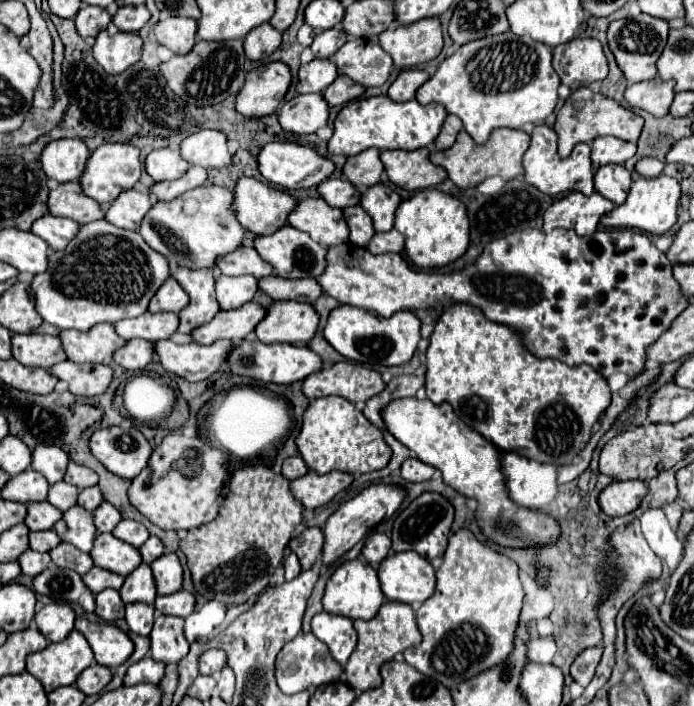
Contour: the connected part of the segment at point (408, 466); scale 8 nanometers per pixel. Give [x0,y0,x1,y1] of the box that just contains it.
[401,458,435,482]

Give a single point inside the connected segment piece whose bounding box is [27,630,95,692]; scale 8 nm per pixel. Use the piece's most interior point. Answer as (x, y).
(59, 664)

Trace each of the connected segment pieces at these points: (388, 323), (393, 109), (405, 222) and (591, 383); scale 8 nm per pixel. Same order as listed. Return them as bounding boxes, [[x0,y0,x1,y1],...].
[[323,304,421,368],[327,96,447,156],[395,188,469,268],[427,306,611,464]]

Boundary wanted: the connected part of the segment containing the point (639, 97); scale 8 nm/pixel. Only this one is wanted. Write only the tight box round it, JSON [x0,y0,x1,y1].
[625,78,673,116]

